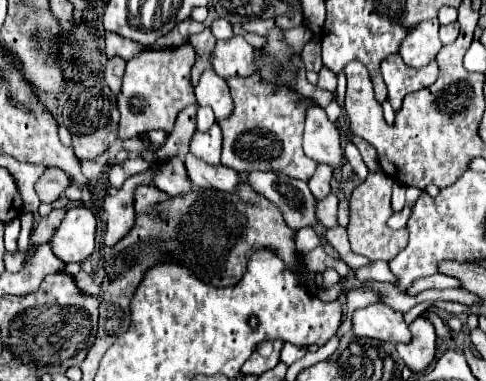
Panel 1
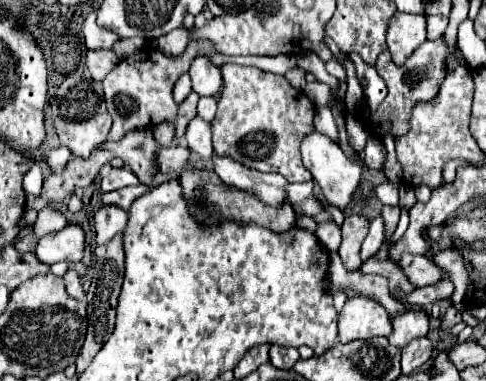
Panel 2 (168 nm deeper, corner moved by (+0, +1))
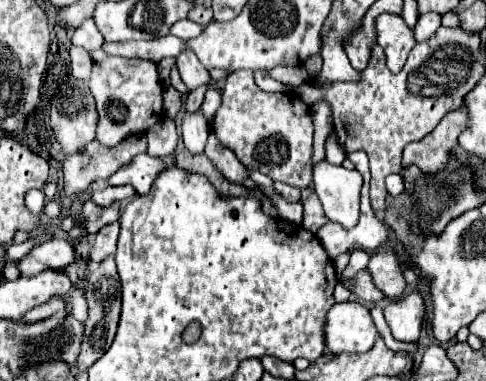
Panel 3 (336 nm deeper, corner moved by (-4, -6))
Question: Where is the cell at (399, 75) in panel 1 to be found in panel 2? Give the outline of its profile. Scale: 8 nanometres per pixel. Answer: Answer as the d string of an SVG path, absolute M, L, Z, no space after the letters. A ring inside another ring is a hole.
M443 37L439 41L425 41L423 45L419 45L419 49L415 49L415 53L405 61L405 65L397 67L391 61L389 51L385 50L375 63L375 69L379 73L379 77L383 77L385 85L387 85L387 97L383 99L383 103L379 105L377 113L369 117L369 131L377 137L383 135L393 135L395 139L405 135L409 131L409 119L411 119L411 111L417 103L429 103L435 99L435 95L439 93L439 85L443 83L445 75L447 75L447 61L455 59L459 65L467 67L467 61L463 59L463 55L459 51L449 51L447 43L443 41Z

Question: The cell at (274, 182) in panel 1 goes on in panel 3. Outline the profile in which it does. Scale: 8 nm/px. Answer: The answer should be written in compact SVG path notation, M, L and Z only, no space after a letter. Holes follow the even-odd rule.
M211 132L209 140L207 140L207 148L205 148L205 154L207 158L215 164L215 168L231 182L235 184L243 184L247 178L249 178L249 172L247 168L237 160L237 156L219 144L219 140L215 138L215 134Z

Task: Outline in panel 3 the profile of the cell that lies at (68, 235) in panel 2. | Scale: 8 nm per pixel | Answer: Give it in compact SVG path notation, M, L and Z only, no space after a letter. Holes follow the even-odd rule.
M53 238L35 246L25 258L19 260L23 276L37 276L43 270L63 270L75 262L75 248L69 240Z

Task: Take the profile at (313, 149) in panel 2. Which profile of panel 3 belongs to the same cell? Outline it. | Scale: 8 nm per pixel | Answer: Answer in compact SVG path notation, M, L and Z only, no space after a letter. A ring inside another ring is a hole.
M321 160L313 166L313 184L325 216L345 230L351 230L359 222L361 174Z

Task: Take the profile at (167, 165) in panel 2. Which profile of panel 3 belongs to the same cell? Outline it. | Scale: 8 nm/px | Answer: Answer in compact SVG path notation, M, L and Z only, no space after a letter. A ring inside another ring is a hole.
M139 154L129 166L123 166L117 170L111 178L109 184L113 186L123 186L131 184L139 194L147 194L157 176L167 168L167 162L163 158L155 158L149 154Z

